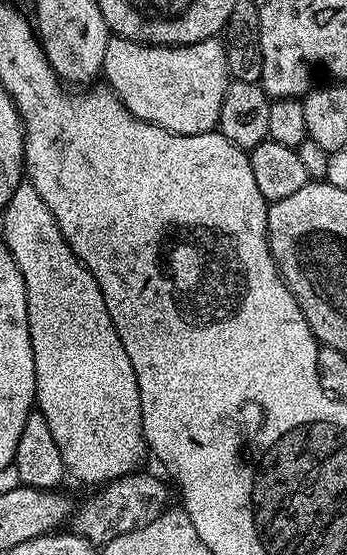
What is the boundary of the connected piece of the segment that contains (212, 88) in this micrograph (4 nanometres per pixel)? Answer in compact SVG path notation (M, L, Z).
M108 37L103 57L102 77L122 100L123 107L134 118L165 128L174 134L210 134L218 127L221 104L229 85L227 61L222 41L218 37L206 38L188 46L152 46L128 38Z

